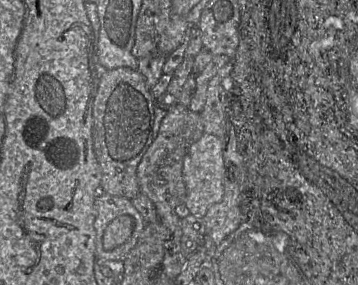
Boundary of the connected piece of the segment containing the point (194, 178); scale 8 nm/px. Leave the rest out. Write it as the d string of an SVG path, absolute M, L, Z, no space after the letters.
M205 133L191 145L184 158L185 205L189 209L190 214L196 217L204 217L208 209L222 199L224 194L224 176L223 140L215 135Z

